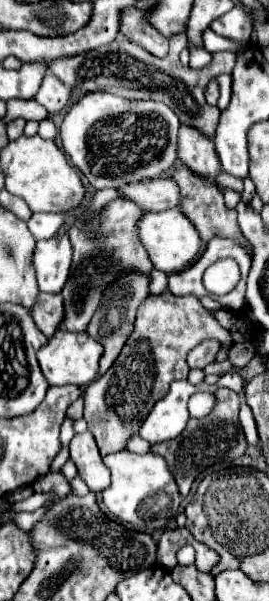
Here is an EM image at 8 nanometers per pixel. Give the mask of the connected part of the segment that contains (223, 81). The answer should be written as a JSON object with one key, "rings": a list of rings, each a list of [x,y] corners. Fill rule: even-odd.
{"rings":[[[218,75],[216,81],[220,81],[220,99],[218,99],[218,109],[226,109],[226,105],[230,103],[230,93],[232,93],[232,89],[230,89],[230,85],[232,85],[230,75]]]}

